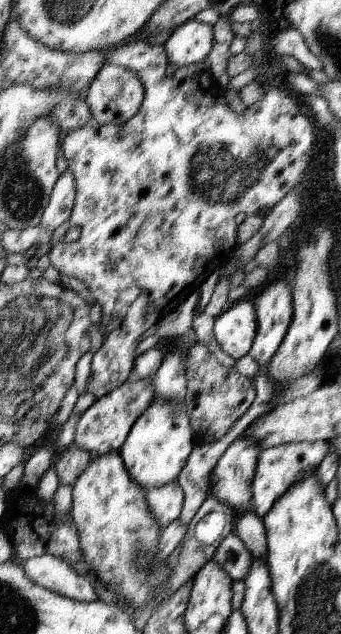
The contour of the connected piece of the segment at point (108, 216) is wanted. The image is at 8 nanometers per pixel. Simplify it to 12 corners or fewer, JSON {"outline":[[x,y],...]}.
{"outline":[[106,48],[146,92],[62,137],[75,179],[49,266],[103,341],[86,392],[232,259],[318,144],[294,92],[243,115],[206,62]]}

